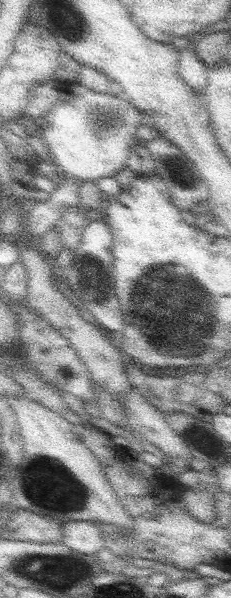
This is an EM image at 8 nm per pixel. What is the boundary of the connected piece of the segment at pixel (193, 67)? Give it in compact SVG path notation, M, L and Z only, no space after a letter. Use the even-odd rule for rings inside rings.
M192 44L190 48L184 48L178 54L180 56L180 60L178 60L178 74L180 74L180 78L184 78L184 82L188 82L188 86L196 94L204 96L206 94L206 84L208 84L206 80L208 80L210 68L196 56L194 46L196 44Z

